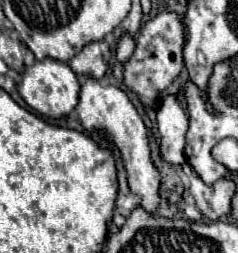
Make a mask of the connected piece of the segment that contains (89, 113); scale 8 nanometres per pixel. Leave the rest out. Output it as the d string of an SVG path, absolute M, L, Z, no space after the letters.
M86 76L86 82L80 84L80 94L78 94L78 104L76 104L76 112L78 118L82 122L82 126L88 132L94 130L102 130L106 132L106 136L120 148L126 172L128 172L128 184L130 190L134 194L142 196L142 208L146 212L154 212L158 208L158 188L160 188L160 172L156 170L156 166L150 160L150 146L148 146L148 138L146 138L146 126L140 118L140 114L136 112L134 104L130 102L130 98L126 96L124 90L120 90L118 86L112 84L102 84L100 80Z

